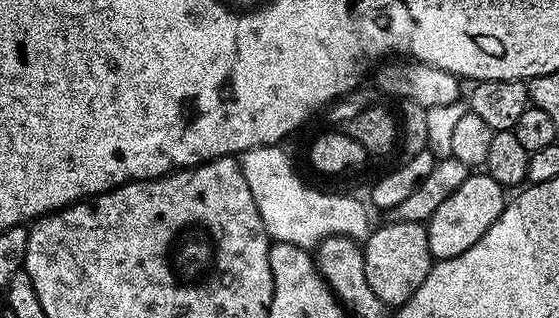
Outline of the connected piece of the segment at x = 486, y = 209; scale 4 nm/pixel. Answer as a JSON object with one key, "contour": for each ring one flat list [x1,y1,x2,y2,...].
{"contour":[[485,171,472,172,465,183,461,183,461,187,457,187,457,191,453,191,453,195,449,195,449,199,445,199,437,211,433,211,431,220,426,222,432,258,444,261,469,251,469,247,473,247,473,243,477,243,477,239,481,239,481,235,493,227,493,223,497,223,505,204,503,193,504,186,499,185,497,179]]}

